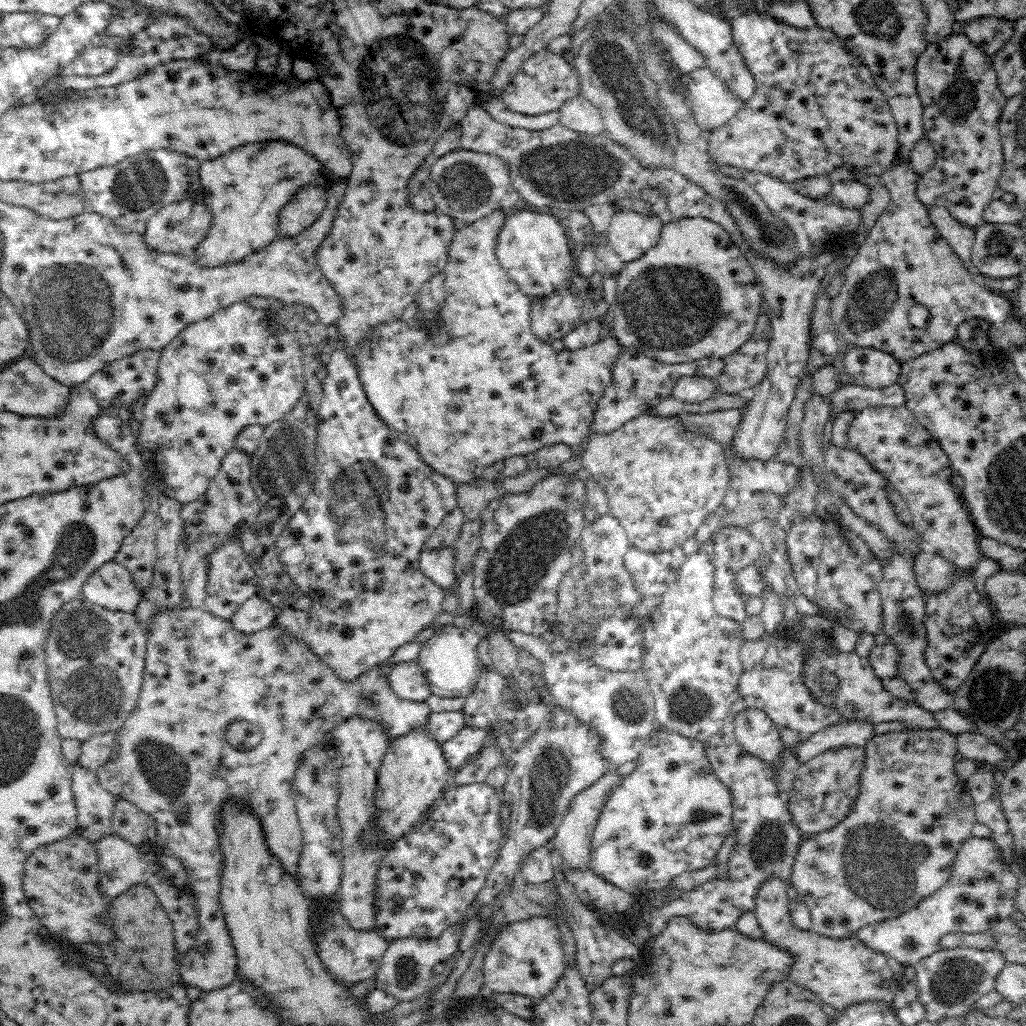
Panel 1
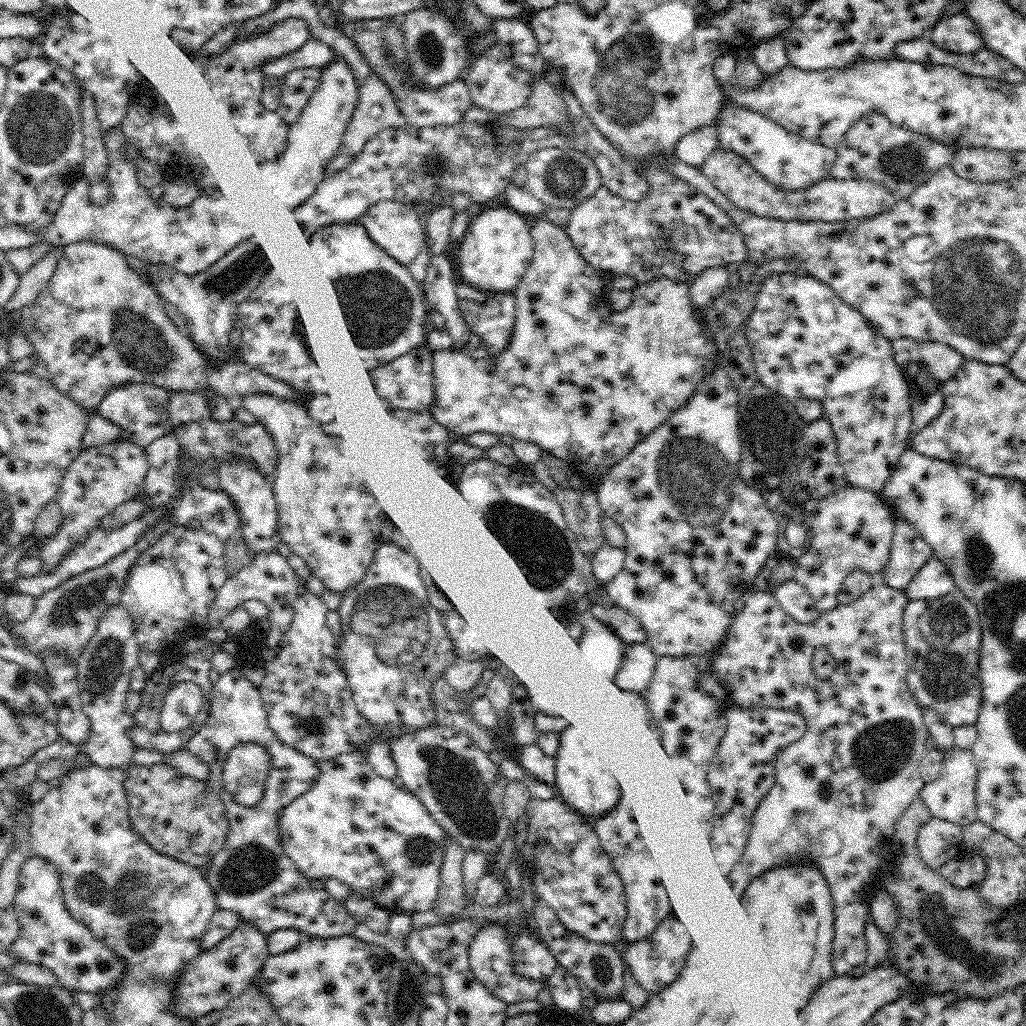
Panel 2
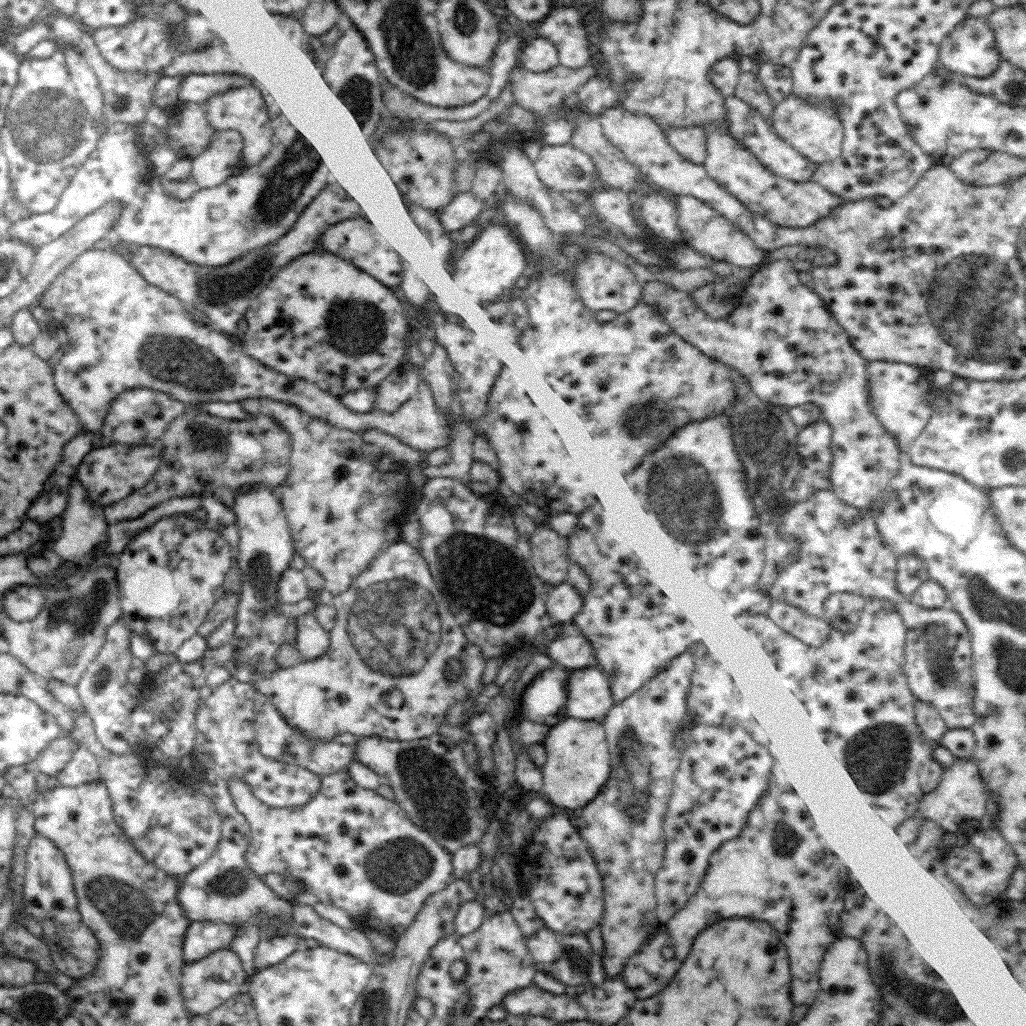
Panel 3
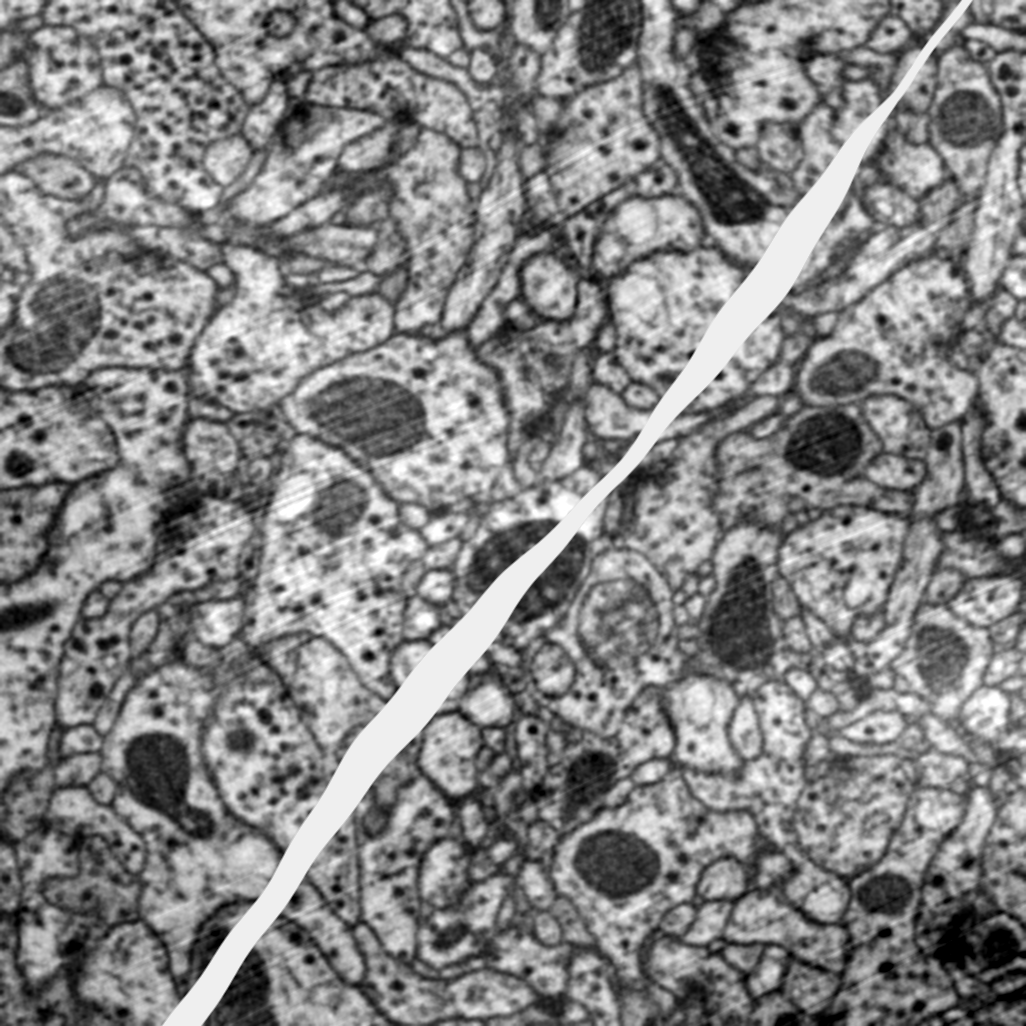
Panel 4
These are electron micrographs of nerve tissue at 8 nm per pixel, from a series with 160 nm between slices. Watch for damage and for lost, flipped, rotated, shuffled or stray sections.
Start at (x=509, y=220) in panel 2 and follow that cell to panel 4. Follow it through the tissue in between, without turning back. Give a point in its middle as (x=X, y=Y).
(x=547, y=286)

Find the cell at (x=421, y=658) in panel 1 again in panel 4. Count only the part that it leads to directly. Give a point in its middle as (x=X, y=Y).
(x=487, y=702)

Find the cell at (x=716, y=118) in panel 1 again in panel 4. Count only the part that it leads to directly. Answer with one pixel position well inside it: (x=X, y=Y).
(x=762, y=82)

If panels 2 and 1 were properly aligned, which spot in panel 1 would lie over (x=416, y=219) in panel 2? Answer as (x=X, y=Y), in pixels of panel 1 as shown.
(x=617, y=226)

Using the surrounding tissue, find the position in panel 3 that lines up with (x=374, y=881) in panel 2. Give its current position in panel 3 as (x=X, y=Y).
(x=350, y=892)

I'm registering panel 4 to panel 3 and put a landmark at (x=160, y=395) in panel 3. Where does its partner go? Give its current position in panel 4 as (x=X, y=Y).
(x=865, y=396)

